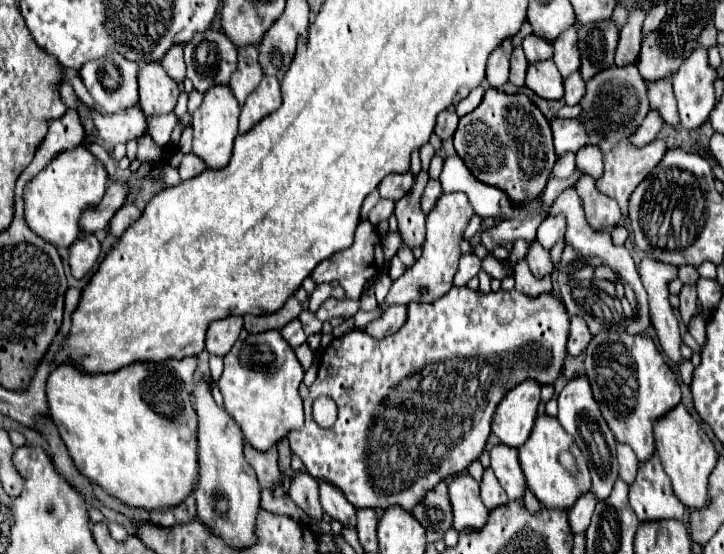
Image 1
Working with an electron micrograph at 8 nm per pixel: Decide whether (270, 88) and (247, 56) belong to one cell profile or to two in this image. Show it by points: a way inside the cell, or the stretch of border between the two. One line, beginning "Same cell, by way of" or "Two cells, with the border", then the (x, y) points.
Two cells, with the border (241, 106), (246, 102), (248, 95), (250, 95), (250, 93), (258, 86), (258, 83), (260, 83), (264, 75)

